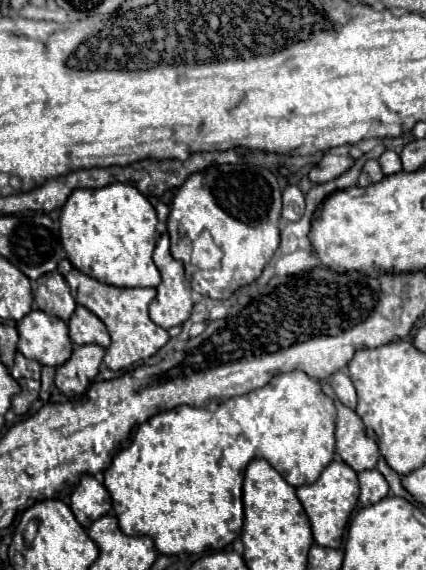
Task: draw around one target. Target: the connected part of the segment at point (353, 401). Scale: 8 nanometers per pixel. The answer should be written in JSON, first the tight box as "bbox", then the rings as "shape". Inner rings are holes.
{"bbox":[329,372,357,408],"shape":[[[335,372],[331,378],[329,378],[329,384],[335,392],[335,396],[349,408],[355,408],[357,406],[357,394],[355,394],[355,386],[351,382],[351,378],[345,374],[345,372]]]}

